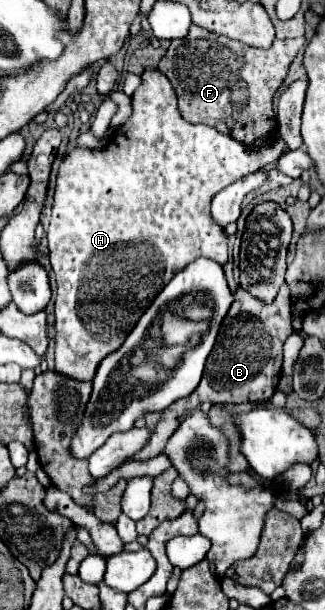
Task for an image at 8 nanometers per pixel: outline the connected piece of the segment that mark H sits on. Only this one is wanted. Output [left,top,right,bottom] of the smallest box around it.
[48,69,286,381]

